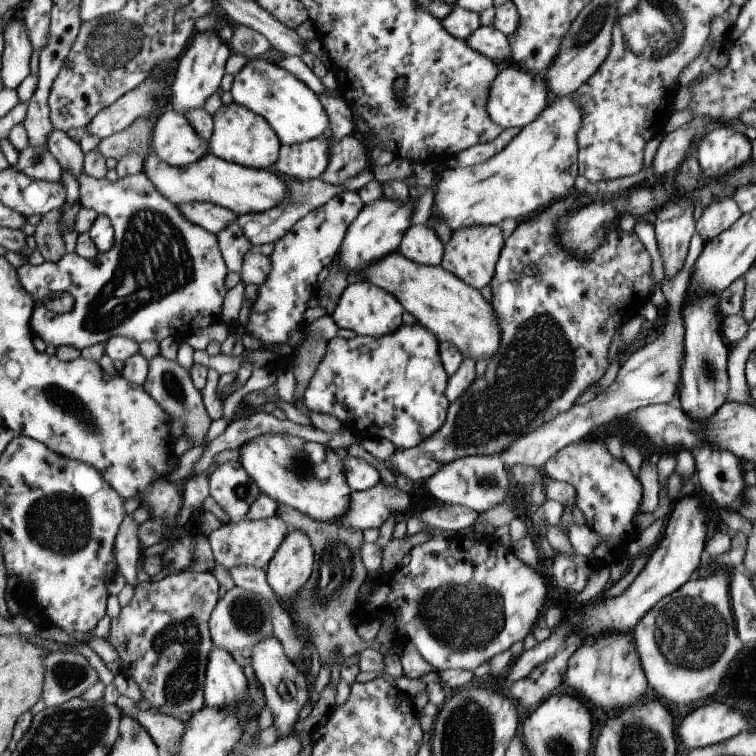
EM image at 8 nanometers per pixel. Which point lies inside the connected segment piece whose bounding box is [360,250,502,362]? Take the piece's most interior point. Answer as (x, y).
(457, 313)

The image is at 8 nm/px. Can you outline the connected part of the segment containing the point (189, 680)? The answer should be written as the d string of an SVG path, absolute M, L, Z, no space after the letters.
M191 571L171 574L159 582L146 581L135 587L134 596L120 614L112 619L110 631L103 640L115 647L122 662L122 673L134 680L152 706L152 710L180 718L182 714L195 714L205 706L204 683L208 654L213 647L209 631L209 618L219 597L218 580L211 571Z

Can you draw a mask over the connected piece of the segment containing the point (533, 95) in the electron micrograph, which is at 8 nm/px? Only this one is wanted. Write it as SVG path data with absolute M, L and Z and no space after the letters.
M508 67L500 71L490 88L486 112L503 129L510 127L522 128L542 114L542 111L549 105L548 86L543 73L523 71L522 69Z

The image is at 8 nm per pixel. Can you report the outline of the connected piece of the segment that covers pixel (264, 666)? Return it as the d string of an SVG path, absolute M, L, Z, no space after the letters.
M268 636L262 638L252 648L252 664L256 678L260 680L266 694L266 704L274 716L274 728L280 732L280 738L286 738L296 732L291 730L294 723L298 721L298 713L304 708L308 700L307 687L302 673L286 657L282 644L275 638Z

